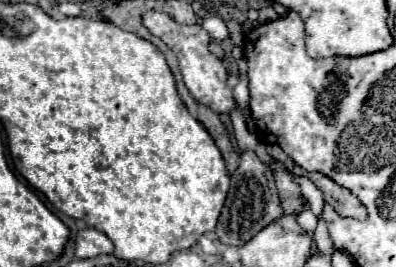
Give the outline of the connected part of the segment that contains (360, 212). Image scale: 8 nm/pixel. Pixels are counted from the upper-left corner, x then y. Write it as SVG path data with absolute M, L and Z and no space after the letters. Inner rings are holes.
M302 173L302 175L306 175L308 179L314 181L314 185L324 193L324 199L328 203L332 203L332 207L336 207L336 211L340 211L340 215L354 217L354 219L360 219L360 221L366 219L366 215L368 215L366 207L348 189L336 185L332 179L328 179L322 173Z

